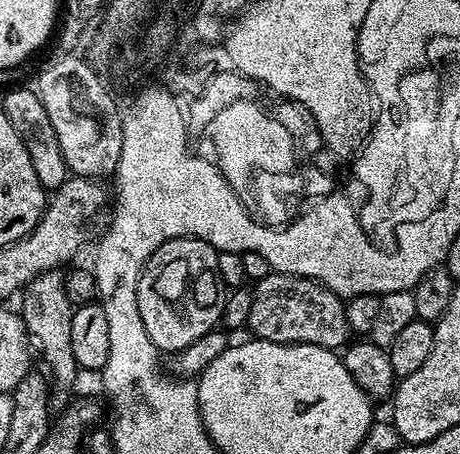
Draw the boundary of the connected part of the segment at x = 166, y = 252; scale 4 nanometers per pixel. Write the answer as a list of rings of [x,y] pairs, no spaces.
[[[170,239],[143,266],[135,300],[137,309],[141,309],[141,321],[145,321],[145,333],[160,352],[180,351],[216,330],[225,302],[225,288],[217,273],[218,256],[214,247],[200,239]]]

